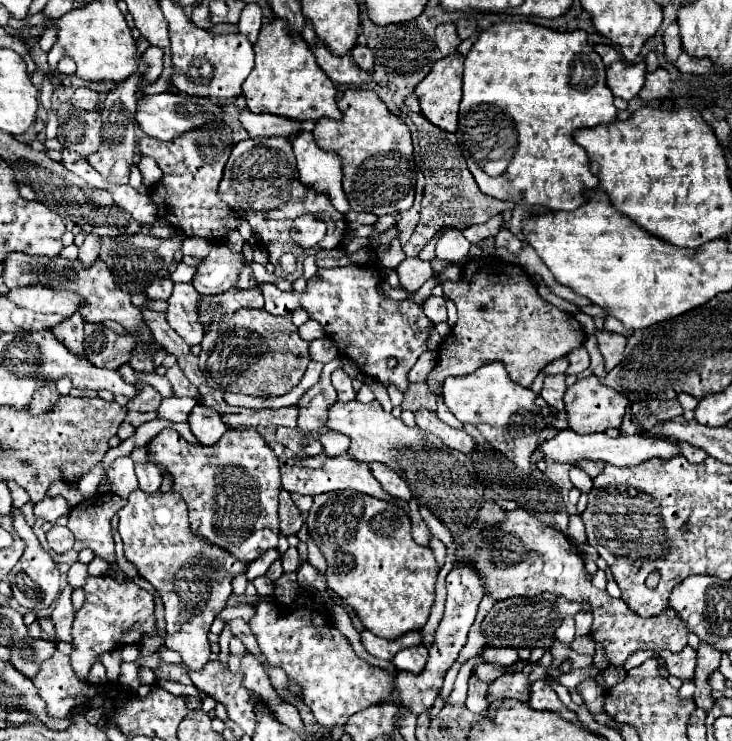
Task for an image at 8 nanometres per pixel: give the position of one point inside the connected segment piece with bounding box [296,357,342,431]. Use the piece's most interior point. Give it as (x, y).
(312, 407)

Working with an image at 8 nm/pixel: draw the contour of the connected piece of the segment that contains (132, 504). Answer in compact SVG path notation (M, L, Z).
M136 489L130 493L126 507L118 511L118 519L126 559L164 601L166 647L180 653L190 669L202 669L210 655L210 625L232 595L232 579L246 573L248 563L238 561L218 545L198 539L190 531L188 509L178 491L144 493Z

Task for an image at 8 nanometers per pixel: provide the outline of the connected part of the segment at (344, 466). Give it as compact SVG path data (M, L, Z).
M272 443L272 449L276 453L276 457L280 459L280 475L282 475L282 489L286 489L288 493L302 493L302 495L320 495L320 493L330 493L330 491L338 491L338 489L352 489L352 491L360 491L366 495L372 495L376 499L384 499L388 501L390 495L380 487L380 483L374 479L374 475L370 473L366 463L354 463L348 453L342 453L338 457L326 457L326 455L316 455L316 457L308 457L308 455L296 455L290 449L282 447L280 443Z

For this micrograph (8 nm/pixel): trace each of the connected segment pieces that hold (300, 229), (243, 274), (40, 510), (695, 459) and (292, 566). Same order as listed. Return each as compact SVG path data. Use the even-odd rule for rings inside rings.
M300 215L300 219L294 219L292 223L292 239L302 249L316 247L324 235L326 235L326 223L314 215Z
M244 265L242 267L242 271L240 271L240 277L238 277L238 283L234 285L236 289L248 289L248 287L252 287L256 283L256 279L254 279L254 275L252 275L252 267L250 265Z
M58 495L58 497L46 497L46 499L42 499L42 501L34 507L36 523L38 523L38 525L42 525L42 523L46 523L46 521L54 523L58 517L66 515L68 511L70 511L70 507L68 507L66 499L60 497L60 495Z
M682 445L682 455L690 461L690 463L702 463L708 455L706 453L702 453L702 451L698 451L698 449L694 449L694 447L690 447L690 445Z
M289 547L288 551L281 557L281 561L285 573L296 571L300 561L297 548Z

